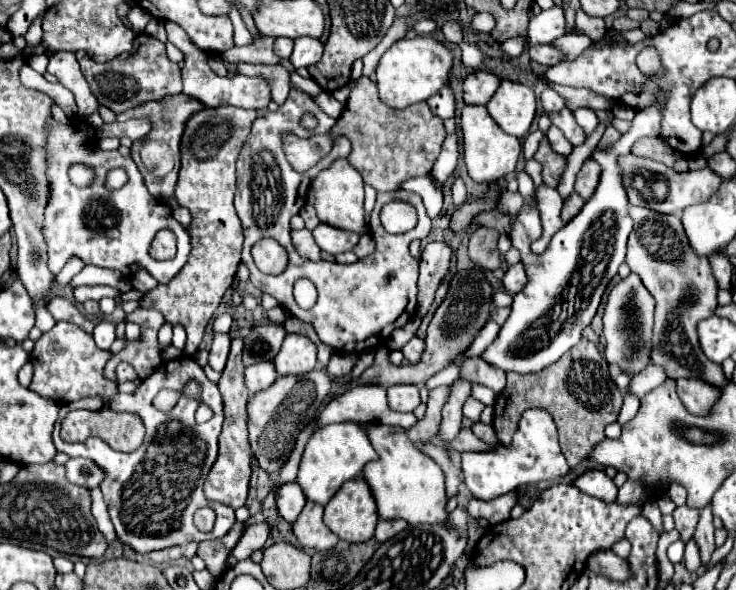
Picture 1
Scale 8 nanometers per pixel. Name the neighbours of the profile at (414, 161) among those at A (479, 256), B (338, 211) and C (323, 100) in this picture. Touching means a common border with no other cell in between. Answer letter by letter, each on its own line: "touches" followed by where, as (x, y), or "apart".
A: apart
B: touches (356, 170)
C: touches (341, 113)

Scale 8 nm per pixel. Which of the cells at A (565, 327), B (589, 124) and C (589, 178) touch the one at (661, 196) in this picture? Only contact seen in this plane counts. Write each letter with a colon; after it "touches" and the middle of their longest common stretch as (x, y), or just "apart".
A: touches (623, 177)
B: apart
C: apart

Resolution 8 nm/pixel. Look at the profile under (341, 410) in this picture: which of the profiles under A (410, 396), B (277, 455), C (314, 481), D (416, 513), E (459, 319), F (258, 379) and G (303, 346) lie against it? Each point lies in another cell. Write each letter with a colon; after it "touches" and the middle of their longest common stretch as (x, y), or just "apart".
A: touches (394, 409)
B: touches (323, 406)
C: touches (340, 422)
D: touches (386, 423)
E: touches (370, 383)
F: apart
G: apart

